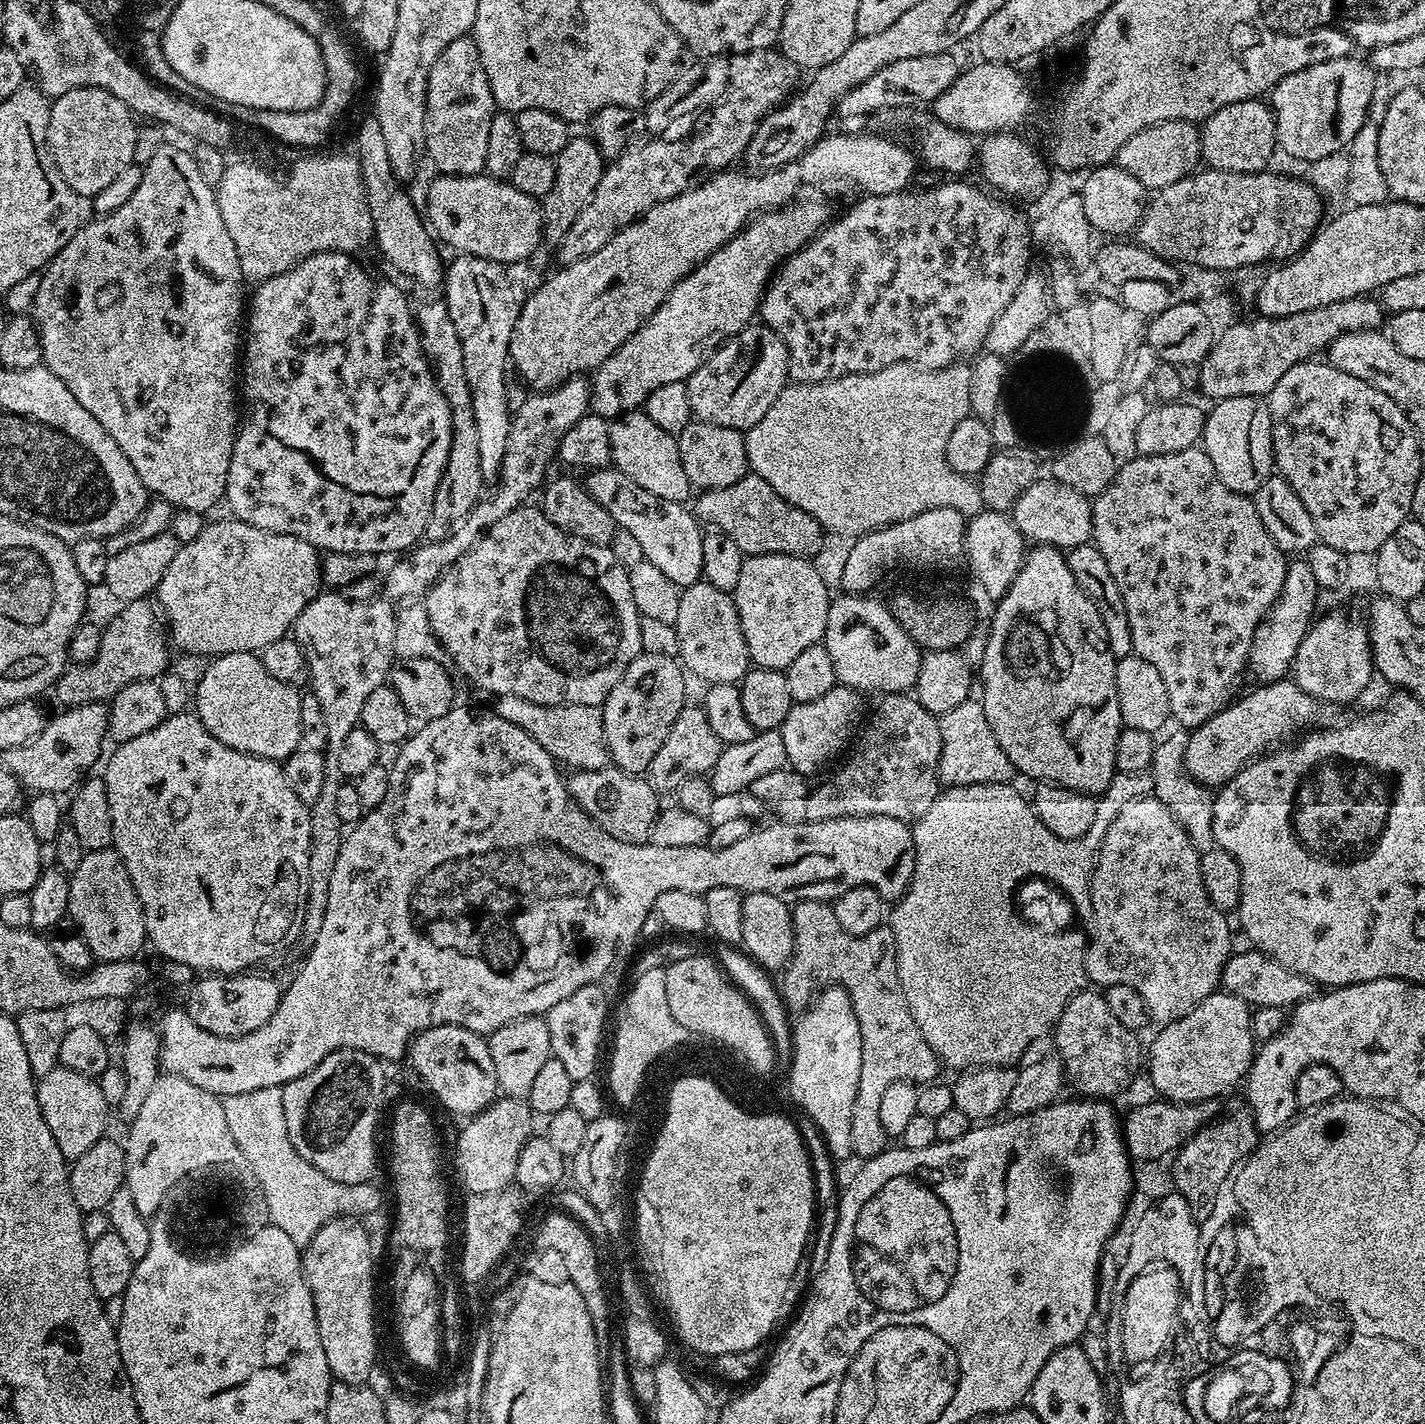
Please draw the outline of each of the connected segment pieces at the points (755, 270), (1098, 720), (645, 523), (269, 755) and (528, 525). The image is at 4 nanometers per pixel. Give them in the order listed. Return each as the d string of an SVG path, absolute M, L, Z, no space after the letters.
M801 199L799 202L793 202L779 210L757 216L755 220L751 221L747 230L741 232L739 236L735 236L726 247L720 249L720 251L708 259L706 263L700 265L699 268L687 277L687 279L680 281L680 283L677 284L675 291L664 300L663 306L656 311L655 315L648 319L605 364L602 364L599 368L595 369L594 375L590 380L590 408L595 415L603 416L605 418L619 418L626 412L637 411L637 409L646 402L646 398L650 398L650 394L654 394L654 390L658 390L658 386L670 386L670 382L687 382L694 374L694 370L698 370L698 366L702 366L706 363L706 361L723 346L723 344L728 343L728 341L731 340L732 337L737 336L743 328L749 327L749 325L753 323L754 317L760 311L760 302L764 298L764 291L768 287L777 269L779 269L789 257L795 256L805 245L808 245L812 240L817 239L822 229L829 223L830 217L828 217L827 206L819 204L819 202L824 202L821 202L819 199L816 199L817 201L803 200L804 199Z
M1049 544L1033 547L1025 555L1022 570L1016 575L1010 590L995 605L996 613L990 616L992 633L989 636L989 645L986 647L986 656L978 668L978 680L984 683L984 706L986 719L990 728L1006 757L1013 764L1015 771L1021 776L1029 776L1032 780L1045 780L1043 783L1057 788L1068 788L1072 792L1085 792L1086 795L1096 798L1111 786L1116 777L1116 762L1114 752L1120 737L1120 707L1116 693L1116 655L1110 650L1110 638L1106 638L1106 626L1102 622L1102 614L1098 606L1078 586L1074 574L1068 565L1067 555L1059 548L1052 548Z
M615 467L597 468L587 473L586 487L594 502L606 506L606 510L616 523L617 529L634 534L642 542L644 558L649 560L670 582L683 590L691 587L703 577L702 550L704 532L699 519L691 511L684 509L679 500L667 500L642 490L638 482L630 482L626 474Z
M231 652L215 657L209 664L212 665L201 674L196 686L194 684L194 711L202 726L206 726L218 742L239 752L277 762L283 762L300 747L301 693L297 689L278 682L278 678L270 678L259 655L251 652Z
M525 506L515 508L506 518L500 518L494 526L488 529L483 536L477 540L473 548L458 562L454 562L440 579L424 593L422 606L426 610L426 618L430 618L430 626L438 638L438 642L444 647L445 657L450 661L451 667L461 672L470 683L484 692L489 692L492 698L501 696L513 696L522 698L526 702L534 702L542 706L558 706L559 704L577 704L578 706L600 706L605 698L618 686L622 674L626 674L626 666L634 662L644 651L642 646L642 626L640 611L634 604L634 590L630 586L628 569L614 558L611 547L586 542L577 536L558 530L550 518L539 507Z

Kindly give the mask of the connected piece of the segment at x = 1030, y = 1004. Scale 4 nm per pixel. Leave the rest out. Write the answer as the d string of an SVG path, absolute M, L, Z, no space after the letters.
M1011 783L958 785L945 787L936 797L934 806L922 814L912 825L912 837L916 850L916 865L912 881L899 900L895 901L890 912L890 927L896 943L896 957L898 958L898 982L902 982L902 994L906 994L906 1006L910 1006L910 1014L914 1022L918 1022L920 1033L925 1042L936 1051L937 1056L945 1065L953 1064L956 1070L964 1070L969 1066L1012 1066L1016 1059L1031 1046L1035 1040L1040 1040L1044 1035L1051 1033L1060 1019L1062 1010L1070 1002L1070 998L1085 987L1084 953L1086 951L1086 936L1079 932L1070 921L1064 920L1061 924L1051 924L1048 920L1039 920L1038 917L1028 916L1024 907L1032 904L1036 896L1032 892L1024 893L1031 884L1049 884L1060 892L1068 895L1068 900L1044 900L1040 904L1040 912L1048 916L1056 912L1084 912L1092 910L1092 872L1096 869L1096 856L1100 852L1100 844L1106 838L1106 808L1096 808L1094 826L1082 838L1067 840L1058 838L1058 834L1050 834L1050 830L1036 815L1036 809L1019 792L1012 788Z

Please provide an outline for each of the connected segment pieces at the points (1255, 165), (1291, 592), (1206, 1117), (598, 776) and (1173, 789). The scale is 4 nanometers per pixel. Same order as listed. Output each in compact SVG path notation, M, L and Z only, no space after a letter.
M1263 99L1243 100L1242 102L1230 102L1230 106L1222 106L1210 118L1203 121L1200 128L1200 154L1205 165L1209 164L1211 171L1216 174L1229 172L1262 172L1269 167L1272 155L1277 155L1276 143L1276 118L1272 115L1272 109Z
M1304 558L1293 559L1288 565L1288 580L1284 583L1281 596L1252 639L1252 653L1248 656L1247 671L1250 676L1252 672L1256 682L1261 685L1273 684L1276 680L1285 679L1293 671L1298 646L1302 646L1302 638L1312 627L1317 615L1316 595L1318 589L1311 563Z
M1163 1098L1155 1099L1149 1104L1138 1105L1132 1116L1123 1117L1122 1120L1125 1147L1129 1155L1138 1162L1170 1156L1179 1151L1181 1145L1194 1133L1213 1123L1220 1112L1216 1100L1202 1100L1198 1104L1173 1104Z
M615 766L586 772L573 771L566 780L568 795L606 834L631 844L651 841L652 827L662 807L661 797L648 785L647 779L621 772Z
M1175 730L1165 740L1161 739L1154 750L1152 767L1150 769L1154 778L1155 797L1162 801L1180 819L1188 832L1188 837L1197 846L1208 846L1213 843L1213 797L1209 789L1197 780L1192 779L1184 771L1184 751L1188 745L1189 733L1184 730Z

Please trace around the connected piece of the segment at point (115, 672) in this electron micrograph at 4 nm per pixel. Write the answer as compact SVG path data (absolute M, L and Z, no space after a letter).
M147 599L127 601L121 607L124 609L108 625L103 625L96 658L89 664L69 667L59 676L54 685L54 693L60 706L73 708L79 704L110 702L118 690L130 686L130 682L156 680L169 671L170 640L162 627L157 609L152 609L148 603Z

